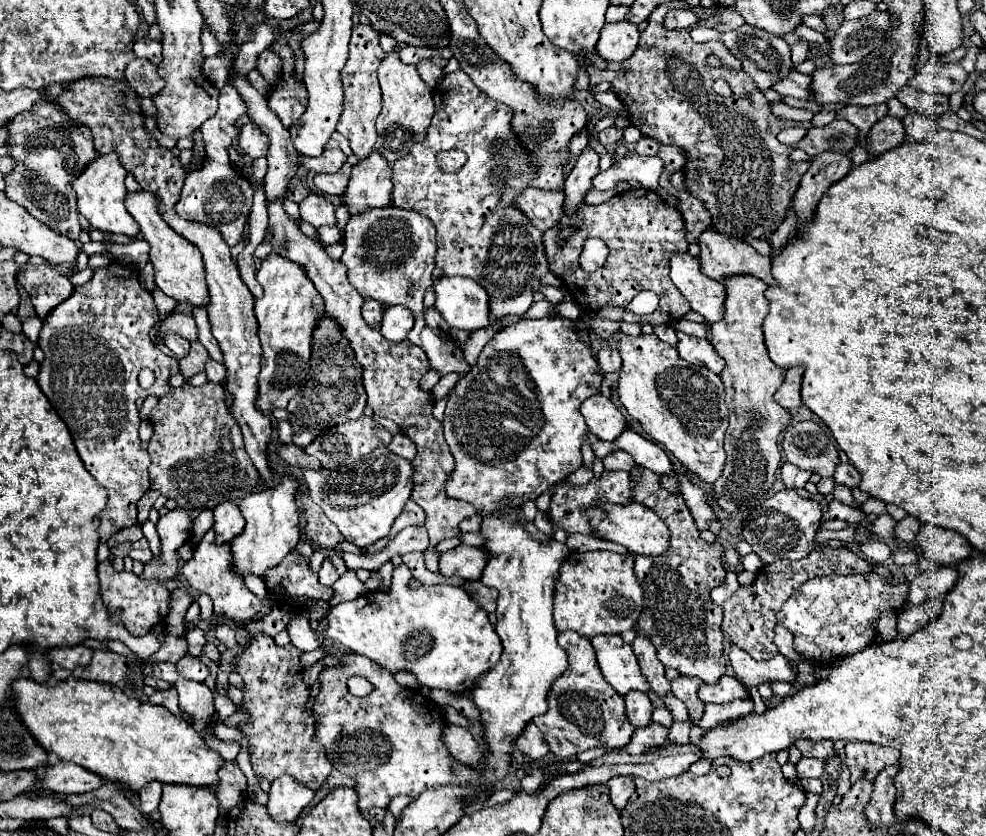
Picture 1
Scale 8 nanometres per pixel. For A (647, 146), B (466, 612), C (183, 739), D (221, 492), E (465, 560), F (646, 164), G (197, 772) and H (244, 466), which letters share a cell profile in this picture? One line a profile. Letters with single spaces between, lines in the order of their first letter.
A
B
C G
D H
E
F

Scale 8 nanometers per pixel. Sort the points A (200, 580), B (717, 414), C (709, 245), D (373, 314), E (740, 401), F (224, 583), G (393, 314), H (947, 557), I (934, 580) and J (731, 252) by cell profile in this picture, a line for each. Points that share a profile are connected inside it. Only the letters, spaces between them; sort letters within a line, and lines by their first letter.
A F
B
C J
D
E
G
H
I

